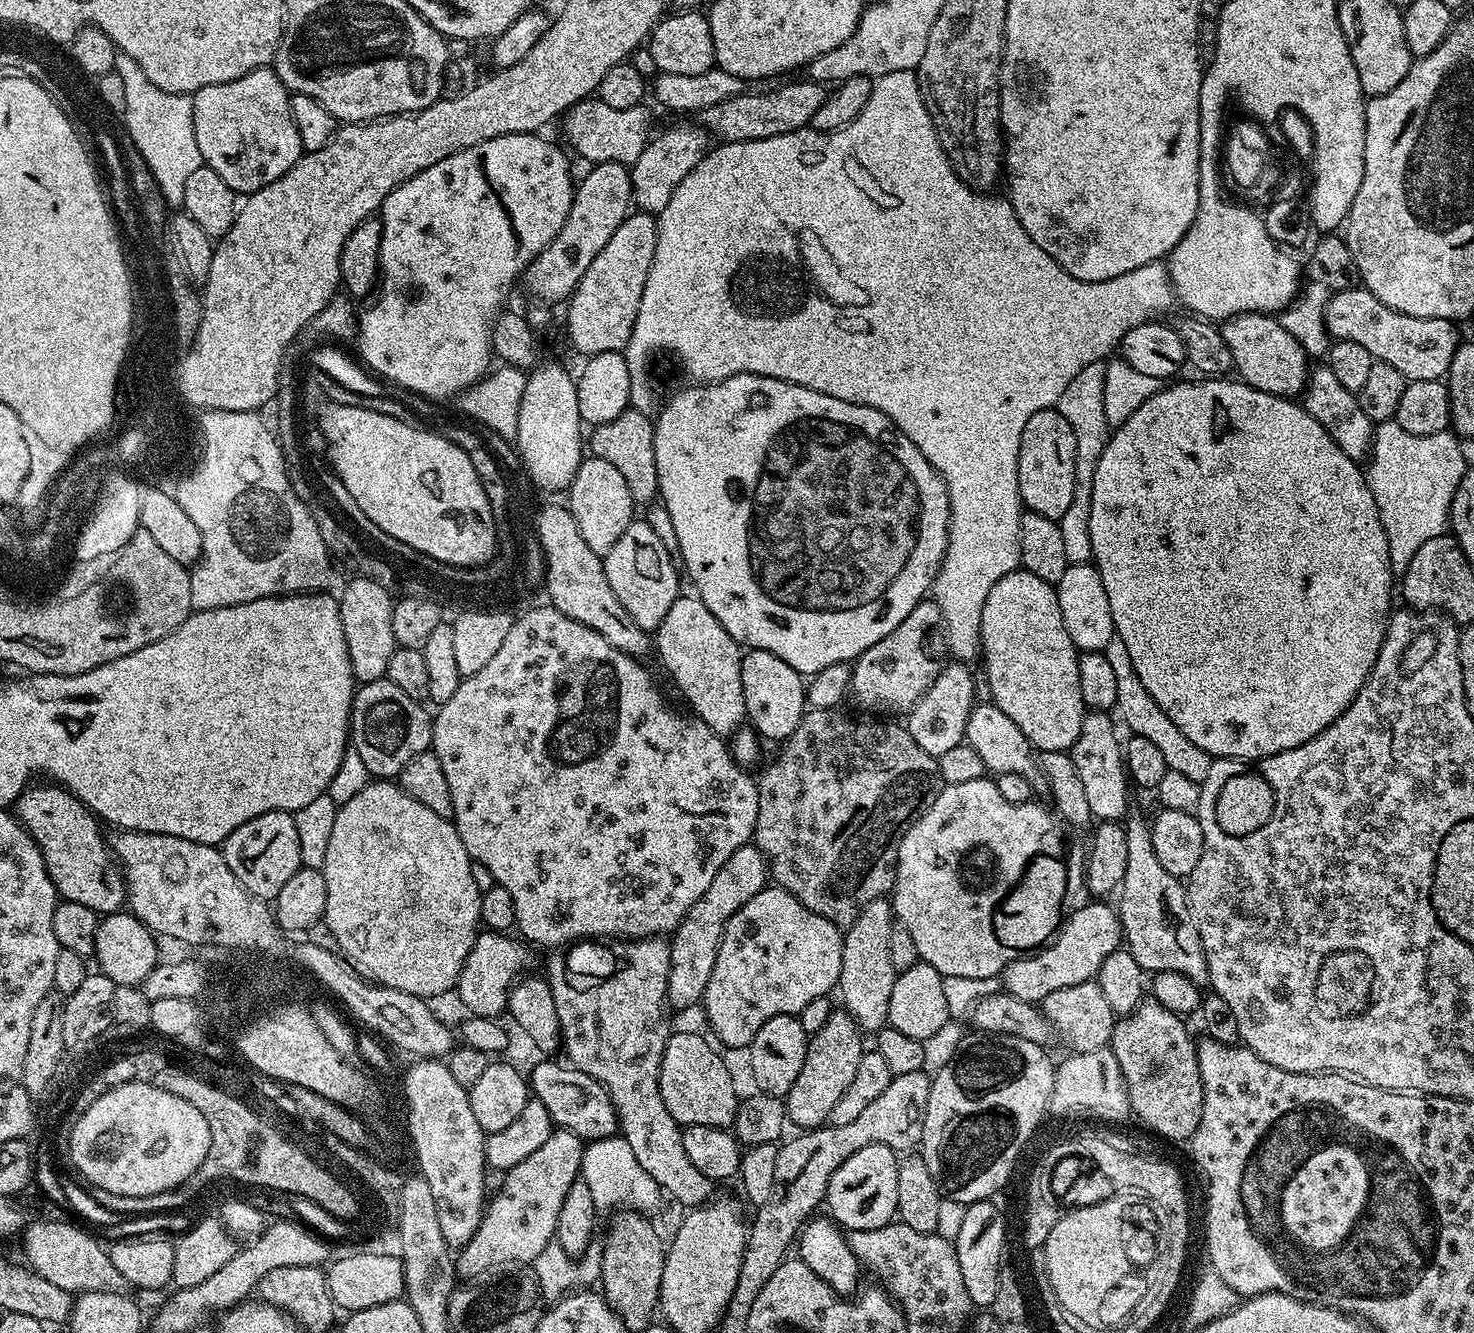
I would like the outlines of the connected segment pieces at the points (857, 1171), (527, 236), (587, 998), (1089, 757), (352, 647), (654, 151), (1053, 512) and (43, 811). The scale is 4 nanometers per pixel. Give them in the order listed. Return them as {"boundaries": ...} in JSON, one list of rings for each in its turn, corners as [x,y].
{"boundaries":[[[[875,1144],[858,1150],[858,1154],[850,1154],[850,1158],[834,1170],[834,1178],[830,1178],[826,1208],[831,1219],[848,1232],[878,1230],[893,1223],[897,1219],[899,1169],[897,1153],[890,1146]]],[[[534,132],[506,134],[498,138],[490,138],[478,146],[470,146],[458,154],[450,154],[450,158],[442,158],[434,166],[422,170],[414,178],[402,182],[384,199],[384,206],[378,219],[382,222],[382,242],[380,243],[380,263],[378,265],[378,287],[375,289],[376,301],[360,316],[360,329],[356,332],[356,344],[360,347],[359,359],[377,377],[385,381],[393,380],[398,387],[409,393],[427,397],[432,402],[444,400],[447,396],[459,397],[465,388],[480,383],[489,373],[494,364],[492,337],[496,326],[496,317],[505,311],[508,295],[512,287],[523,277],[528,263],[560,233],[566,218],[570,214],[574,176],[568,165],[569,153],[543,140],[543,135]]],[[[648,936],[645,940],[620,940],[619,942],[576,942],[565,951],[569,952],[564,957],[556,956],[549,962],[546,979],[554,994],[554,1010],[558,1010],[562,1052],[568,1055],[567,1063],[573,1068],[582,1070],[582,1074],[590,1074],[590,1078],[594,1078],[604,1086],[604,1089],[608,1091],[609,1098],[612,1099],[612,1104],[616,1107],[619,1135],[623,1136],[626,1142],[630,1142],[630,1150],[634,1150],[634,1158],[638,1158],[642,1170],[646,1170],[646,1174],[650,1174],[650,1178],[654,1178],[657,1186],[667,1195],[669,1192],[678,1203],[685,1204],[685,1209],[691,1210],[701,1204],[708,1203],[713,1195],[714,1182],[710,1178],[706,1178],[706,1174],[702,1174],[700,1170],[695,1169],[690,1163],[690,1158],[686,1158],[686,1154],[682,1150],[681,1125],[677,1124],[674,1118],[670,1118],[670,1110],[666,1110],[666,1102],[662,1102],[662,1094],[660,1093],[660,1063],[670,1035],[668,1016],[664,1013],[668,995],[668,971],[670,970],[670,950],[668,946],[669,941],[659,936]]],[[[1089,711],[1082,722],[1082,730],[1070,750],[1074,766],[1078,766],[1082,786],[1086,786],[1086,802],[1090,805],[1093,817],[1100,822],[1123,821],[1130,811],[1130,777],[1124,767],[1122,740],[1116,737],[1116,728],[1112,725],[1110,717],[1108,712]]],[[[352,576],[345,583],[338,597],[342,634],[346,634],[346,650],[350,654],[352,677],[360,684],[369,684],[386,677],[386,666],[390,666],[390,654],[394,654],[397,642],[394,638],[393,593],[386,591],[370,578]]],[[[703,127],[670,128],[666,132],[657,131],[648,141],[648,145],[638,154],[638,158],[630,165],[632,174],[632,203],[641,212],[659,214],[670,202],[670,194],[698,166],[704,153],[709,151],[710,136]]],[[[1056,408],[1038,410],[1038,414],[1026,421],[1026,430],[1022,430],[1022,442],[1018,450],[1018,490],[1023,507],[1029,512],[1042,514],[1042,518],[1059,522],[1070,507],[1070,502],[1074,502],[1075,485],[1074,430],[1070,430],[1070,422],[1066,422]]],[[[29,786],[14,805],[14,815],[32,835],[44,859],[46,870],[63,899],[73,900],[97,914],[119,912],[126,904],[124,873],[110,847],[100,833],[97,817],[85,808],[66,788]]]]}

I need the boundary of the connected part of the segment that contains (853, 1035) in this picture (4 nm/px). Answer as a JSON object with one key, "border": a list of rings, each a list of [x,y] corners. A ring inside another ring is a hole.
{"border":[[[834,1010],[830,1018],[826,1018],[826,1026],[811,1033],[806,1062],[802,1062],[802,1070],[786,1097],[787,1119],[792,1124],[796,1123],[797,1129],[811,1130],[828,1124],[830,1110],[841,1094],[850,1087],[854,1073],[858,1070],[858,1062],[866,1050],[863,1038],[865,1039],[861,1028],[843,1010]]]}

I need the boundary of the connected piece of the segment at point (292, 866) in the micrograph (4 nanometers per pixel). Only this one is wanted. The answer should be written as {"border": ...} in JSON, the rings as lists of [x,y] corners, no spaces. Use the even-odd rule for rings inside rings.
{"border":[[[267,812],[258,814],[258,818],[250,818],[250,822],[242,822],[242,826],[224,840],[222,851],[226,866],[234,870],[234,878],[242,882],[245,890],[251,896],[269,902],[275,901],[278,890],[282,890],[282,886],[286,886],[287,880],[302,866],[298,826],[295,815],[290,812]]]}

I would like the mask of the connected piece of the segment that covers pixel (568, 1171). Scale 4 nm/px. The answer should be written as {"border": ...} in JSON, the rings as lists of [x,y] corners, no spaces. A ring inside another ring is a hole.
{"border":[[[553,1130],[550,1138],[546,1138],[543,1146],[538,1146],[530,1158],[518,1162],[518,1166],[509,1168],[503,1173],[504,1185],[500,1188],[500,1196],[487,1201],[484,1217],[480,1220],[474,1238],[465,1248],[459,1249],[455,1257],[456,1270],[464,1278],[480,1278],[489,1271],[491,1264],[508,1264],[507,1266],[528,1266],[533,1263],[532,1254],[542,1254],[548,1244],[553,1243],[558,1226],[558,1210],[562,1208],[562,1201],[566,1198],[566,1190],[573,1181],[580,1176],[580,1167],[584,1157],[585,1141],[563,1130]]]}

